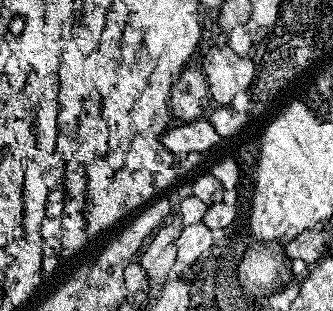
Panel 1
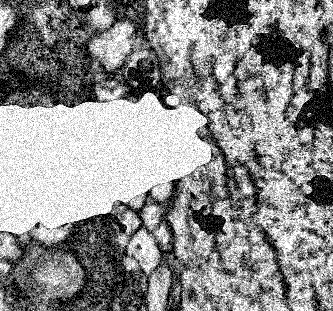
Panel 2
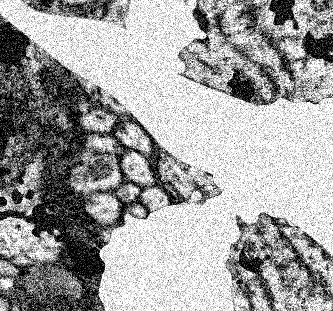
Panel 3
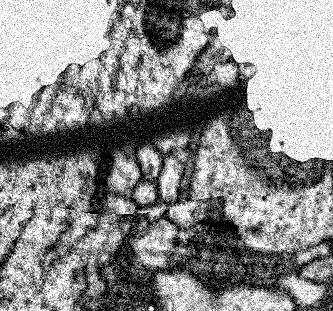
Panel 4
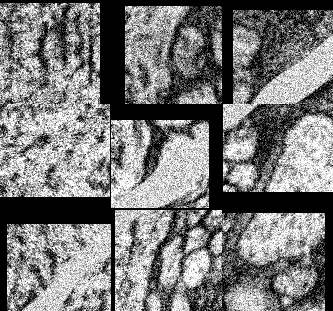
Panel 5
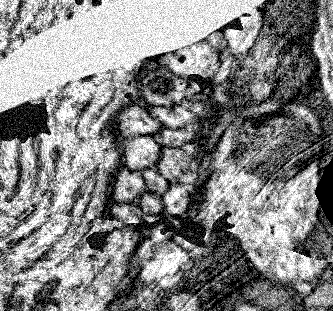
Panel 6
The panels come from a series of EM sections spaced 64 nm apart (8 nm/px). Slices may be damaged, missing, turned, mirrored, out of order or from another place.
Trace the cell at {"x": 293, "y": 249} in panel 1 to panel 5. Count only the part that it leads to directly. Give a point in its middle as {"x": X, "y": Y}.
{"x": 298, "y": 283}

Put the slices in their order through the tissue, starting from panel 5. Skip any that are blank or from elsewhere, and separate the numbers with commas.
5, 1, 2, 3, 6, 4

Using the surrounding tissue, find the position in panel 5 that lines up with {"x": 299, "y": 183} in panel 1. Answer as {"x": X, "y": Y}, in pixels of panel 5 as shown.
{"x": 308, "y": 181}

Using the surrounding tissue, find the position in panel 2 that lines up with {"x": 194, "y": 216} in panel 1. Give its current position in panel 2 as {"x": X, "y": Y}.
{"x": 144, "y": 223}

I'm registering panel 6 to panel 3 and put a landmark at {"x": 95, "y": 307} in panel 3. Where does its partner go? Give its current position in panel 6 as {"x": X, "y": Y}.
{"x": 222, "y": 307}

